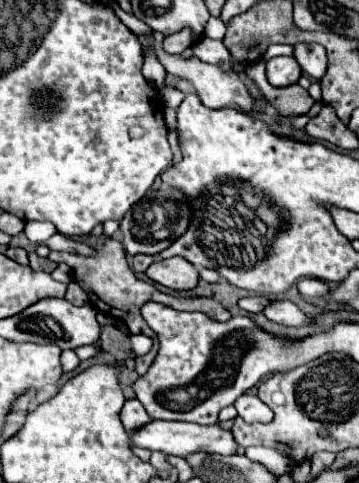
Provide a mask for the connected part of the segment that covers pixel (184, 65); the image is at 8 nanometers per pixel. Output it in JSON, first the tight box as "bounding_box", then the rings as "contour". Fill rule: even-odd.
{"bounding_box":[138,33,254,113],"contour":[[[152,33],[152,39],[148,39],[148,37],[144,37],[144,35],[138,35],[138,41],[142,43],[142,55],[146,57],[148,49],[154,47],[154,53],[156,53],[158,61],[164,65],[164,69],[166,69],[168,73],[172,73],[172,75],[176,75],[176,77],[180,77],[180,79],[186,79],[186,81],[190,81],[190,83],[194,85],[194,89],[196,89],[196,93],[198,93],[198,97],[200,97],[200,101],[202,101],[202,105],[212,107],[212,109],[222,109],[222,107],[230,107],[230,105],[232,105],[232,107],[238,107],[238,109],[244,111],[244,113],[250,113],[250,111],[254,109],[254,101],[252,101],[248,89],[246,89],[244,81],[242,81],[236,73],[224,71],[224,69],[220,69],[218,65],[208,65],[208,63],[200,61],[198,57],[182,59],[180,55],[168,55],[168,53],[162,49],[162,39],[164,39],[164,35],[160,35],[160,33]]]}

